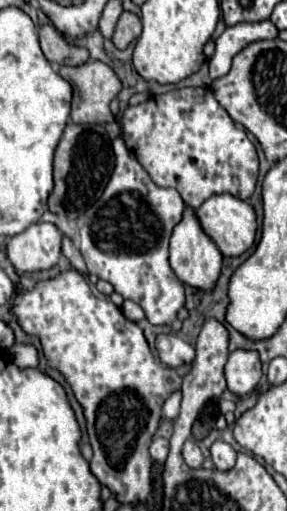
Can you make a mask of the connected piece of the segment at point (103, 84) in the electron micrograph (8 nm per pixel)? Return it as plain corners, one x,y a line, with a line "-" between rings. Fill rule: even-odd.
86,61
84,65
78,67
60,67
62,79
70,81
74,95
72,95
72,121
74,123
110,123
114,121
114,115
110,113
110,101
120,93
122,81
118,75
102,61

